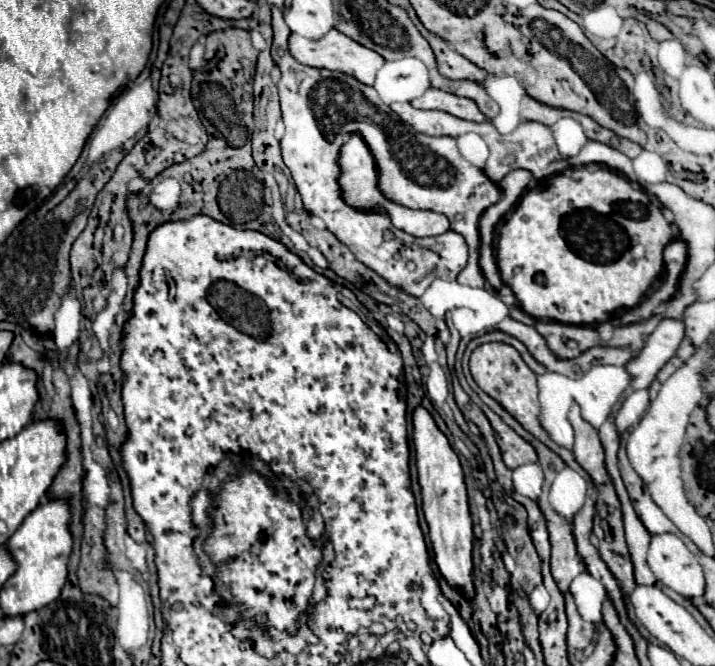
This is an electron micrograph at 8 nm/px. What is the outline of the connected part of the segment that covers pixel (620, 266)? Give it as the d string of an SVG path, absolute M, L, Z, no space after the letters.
M578 167L578 169L568 169L564 173L558 173L554 177L550 177L548 181L544 181L540 187L530 189L524 199L520 199L520 203L516 205L516 209L508 215L504 227L500 229L500 241L498 241L498 267L500 267L500 275L502 281L514 291L520 307L536 317L536 319L554 319L560 323L568 323L568 325L594 325L594 323L604 323L608 321L608 317L612 317L618 311L626 311L636 307L636 303L640 303L640 299L644 299L646 291L650 289L650 285L656 281L656 277L662 273L664 267L664 259L662 259L662 251L664 247L672 241L672 227L670 223L664 219L660 205L654 203L654 199L648 197L646 191L642 189L634 189L628 179L620 177L618 173L610 171L608 167Z

